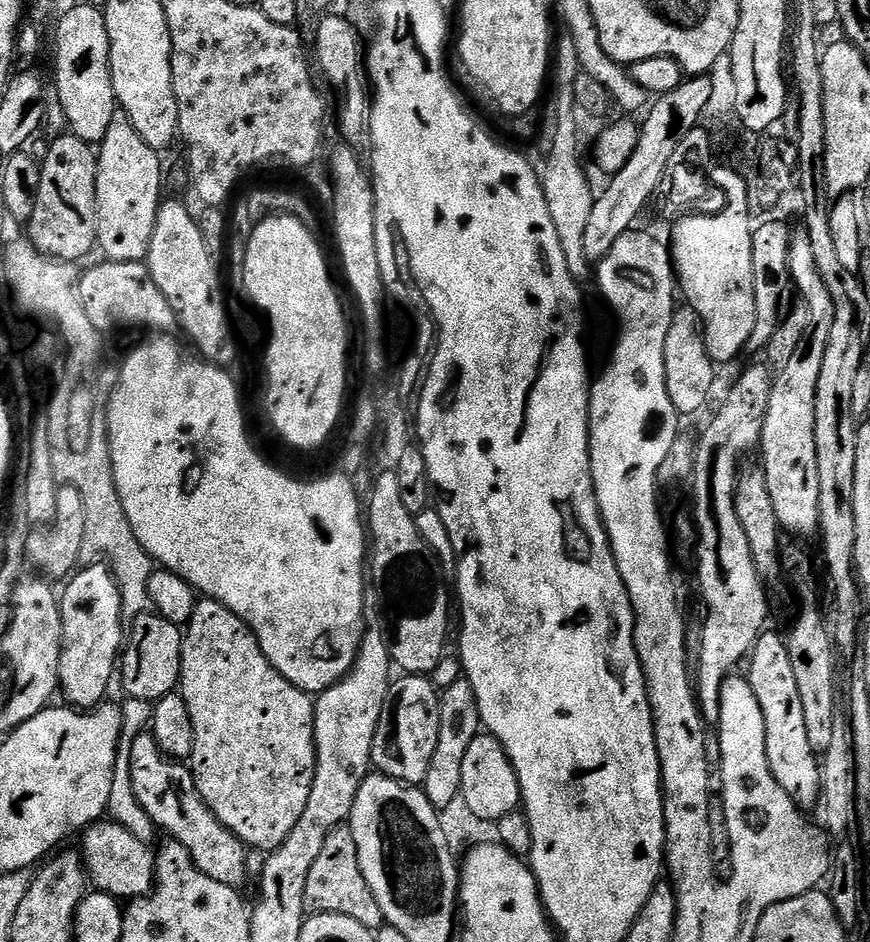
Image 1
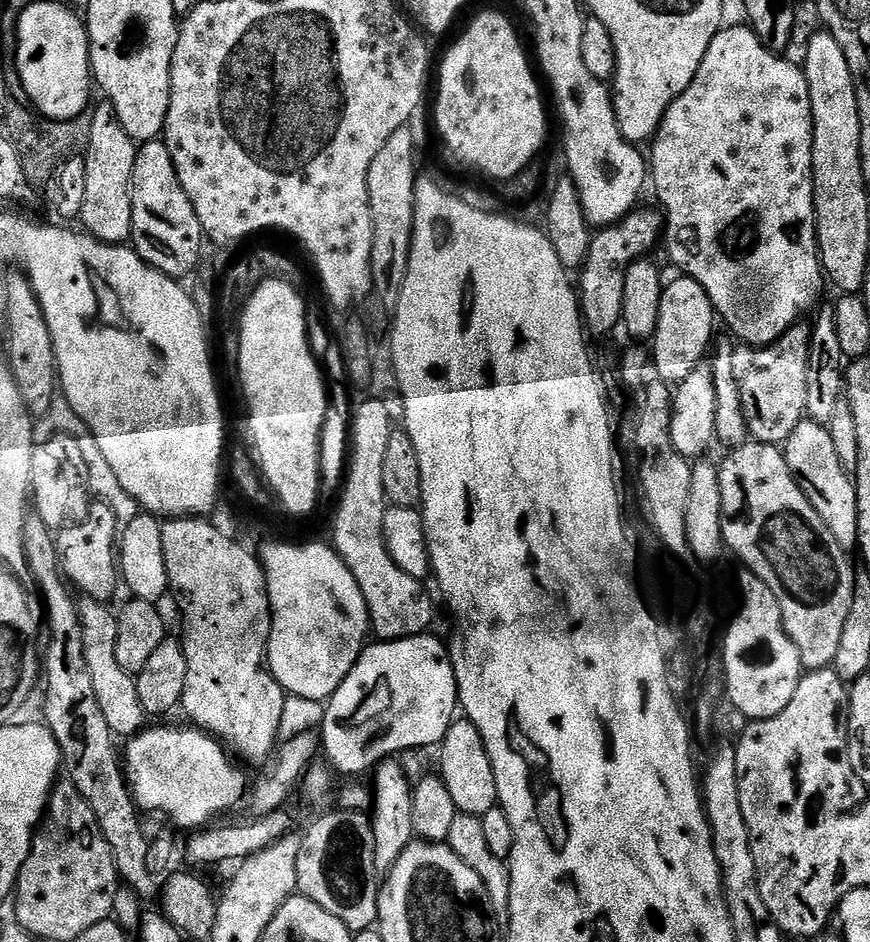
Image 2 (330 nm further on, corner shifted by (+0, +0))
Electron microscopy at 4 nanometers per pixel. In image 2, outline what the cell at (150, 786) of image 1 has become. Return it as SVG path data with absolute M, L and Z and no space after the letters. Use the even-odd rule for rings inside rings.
M81 597L77 601L80 622L84 629L83 648L88 669L92 675L94 694L98 694L98 706L102 706L102 714L106 722L110 722L110 730L117 737L131 738L145 727L146 717L142 710L142 702L138 702L138 686L135 677L122 669L117 660L117 642L119 619L103 601Z

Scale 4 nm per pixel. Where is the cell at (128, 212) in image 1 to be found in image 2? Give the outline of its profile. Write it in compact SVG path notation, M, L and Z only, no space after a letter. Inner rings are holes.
M107 102L95 105L91 113L90 142L88 150L84 153L86 166L86 199L82 202L82 214L79 223L84 224L83 231L104 244L127 245L132 239L132 175L134 174L134 158L138 147L137 141L122 130L122 122L118 122L114 106Z

